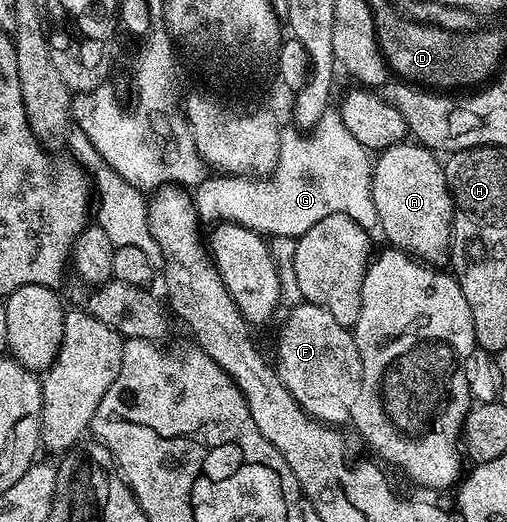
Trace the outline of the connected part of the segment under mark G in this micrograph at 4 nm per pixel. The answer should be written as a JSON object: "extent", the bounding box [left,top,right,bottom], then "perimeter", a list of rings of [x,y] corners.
{"extent":[193,109,378,239],"perimeter":[[[330,109],[325,111],[310,133],[302,133],[293,127],[281,131],[280,151],[269,177],[258,179],[250,176],[228,176],[221,181],[225,183],[206,181],[193,189],[193,204],[197,218],[202,224],[241,224],[269,237],[298,239],[316,222],[335,215],[351,217],[361,228],[373,231],[378,228],[378,214],[375,213],[373,199],[372,164],[370,152],[351,136],[340,112]]]}

